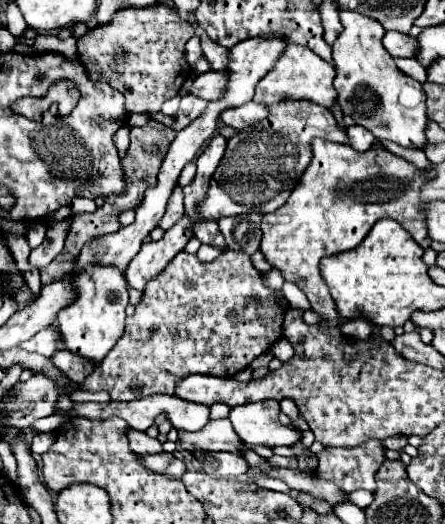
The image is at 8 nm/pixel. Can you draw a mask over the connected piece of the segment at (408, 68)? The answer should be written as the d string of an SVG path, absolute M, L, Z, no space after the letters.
M396 58L394 62L396 62L396 66L398 66L404 74L412 76L412 78L418 80L420 84L426 82L426 68L422 68L414 58Z

